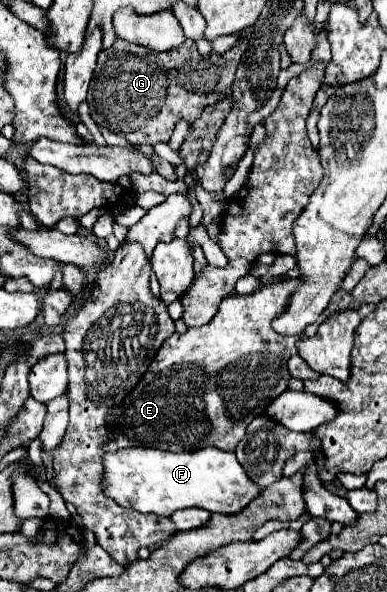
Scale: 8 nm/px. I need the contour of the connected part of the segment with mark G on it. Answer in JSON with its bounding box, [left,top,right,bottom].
[87,38,245,144]

